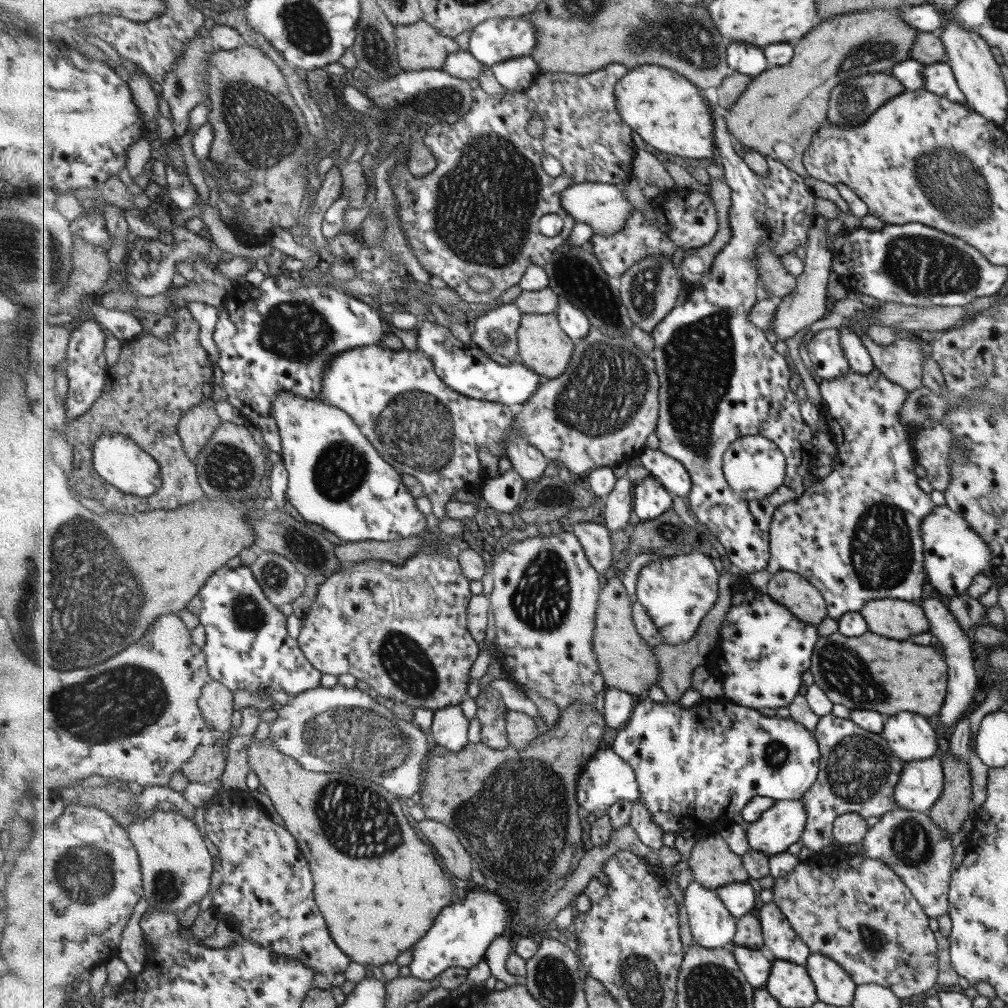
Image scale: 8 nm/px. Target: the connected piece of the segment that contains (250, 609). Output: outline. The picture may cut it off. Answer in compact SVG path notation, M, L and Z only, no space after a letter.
M225 565L217 569L187 609L199 616L200 624L205 628L206 643L203 649L208 656L212 680L222 682L229 690L262 693L281 690L293 698L305 691L321 687L324 674L313 666L300 647L300 642L289 634L288 617L277 608L277 605L269 601L249 566L230 568Z

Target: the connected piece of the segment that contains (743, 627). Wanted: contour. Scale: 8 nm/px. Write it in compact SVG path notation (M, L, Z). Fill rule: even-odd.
M753 586L743 592L732 594L733 605L723 621L718 647L710 653L713 663L713 674L717 670L721 678L724 698L737 704L753 709L785 708L799 696L803 684L803 673L808 670L813 645L819 637L817 626L804 623L789 607L775 601L769 593L763 594Z

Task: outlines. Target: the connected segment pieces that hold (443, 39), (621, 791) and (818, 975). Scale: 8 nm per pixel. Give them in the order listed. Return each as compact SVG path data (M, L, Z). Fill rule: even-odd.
M427 22L397 26L397 53L405 71L443 70L451 54L461 52L461 46Z
M613 748L597 750L593 758L589 760L577 786L577 801L581 805L582 812L589 811L593 814L605 812L621 799L636 801L639 798L641 798L641 789L636 778L636 771L629 765L629 762L621 758L621 755L618 755Z
M811 954L804 966L821 1002L838 1007L851 1004L855 984L833 959L825 955Z

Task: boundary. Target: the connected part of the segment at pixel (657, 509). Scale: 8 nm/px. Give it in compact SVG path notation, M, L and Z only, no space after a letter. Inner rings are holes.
M650 475L636 483L634 488L634 512L643 522L660 521L673 506L673 498L667 487Z

